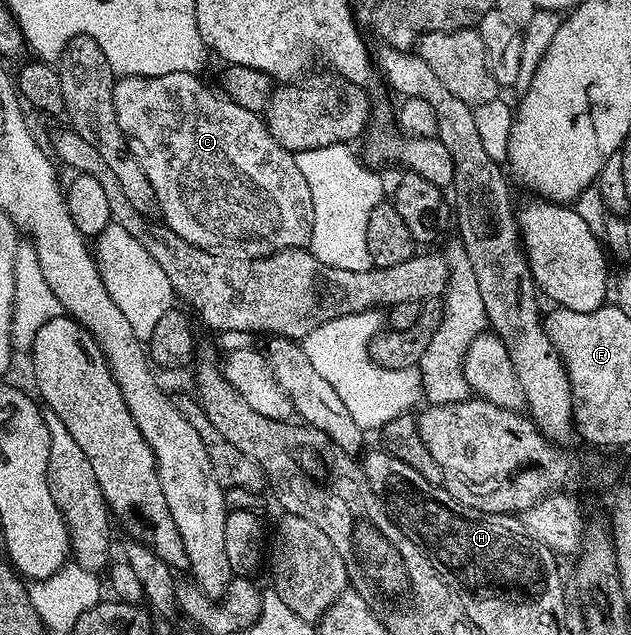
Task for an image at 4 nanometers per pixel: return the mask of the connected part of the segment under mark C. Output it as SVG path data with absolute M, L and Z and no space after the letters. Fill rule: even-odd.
M175 72L167 76L155 76L154 78L126 78L116 79L113 87L113 99L115 100L115 116L119 120L119 128L131 143L131 149L137 155L143 172L147 172L147 180L151 180L151 188L155 188L157 205L160 217L169 214L169 202L185 202L185 206L193 206L197 214L201 214L201 222L209 222L209 226L217 226L221 234L229 234L229 244L239 242L254 242L257 246L266 246L266 251L299 250L308 247L313 231L313 205L311 204L311 188L307 180L303 180L303 172L299 172L299 164L296 157L290 151L284 150L271 136L271 132L265 126L264 117L255 112L247 112L247 108L239 108L231 99L220 93L212 94L201 83L202 79L196 74Z

